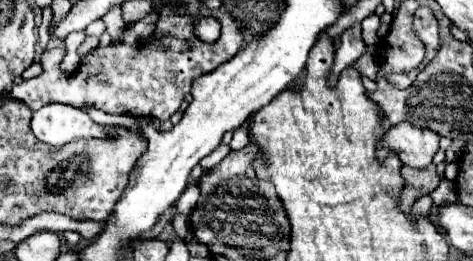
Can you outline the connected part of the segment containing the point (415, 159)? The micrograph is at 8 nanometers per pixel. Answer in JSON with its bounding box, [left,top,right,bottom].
[378,122,440,168]

